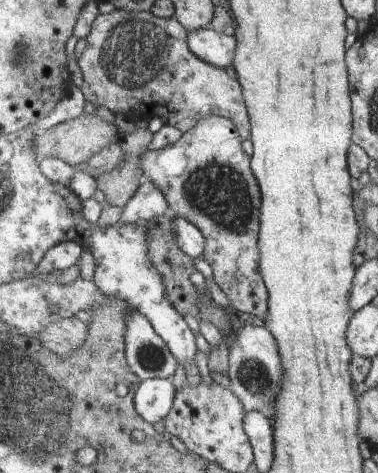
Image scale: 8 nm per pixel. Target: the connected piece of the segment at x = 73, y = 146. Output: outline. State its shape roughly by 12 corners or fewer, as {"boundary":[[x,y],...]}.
{"boundary":[[95,114],[66,121],[35,139],[40,162],[88,163],[119,139]]}

